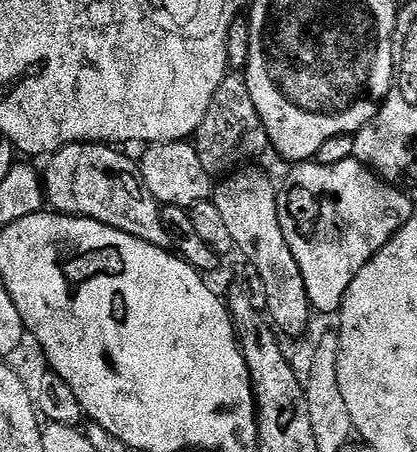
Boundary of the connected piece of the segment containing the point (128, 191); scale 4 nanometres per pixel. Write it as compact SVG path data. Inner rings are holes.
M78 143L64 145L52 154L43 168L43 197L48 208L57 215L95 219L152 245L168 246L159 203L141 182L138 162L117 149L109 143Z

